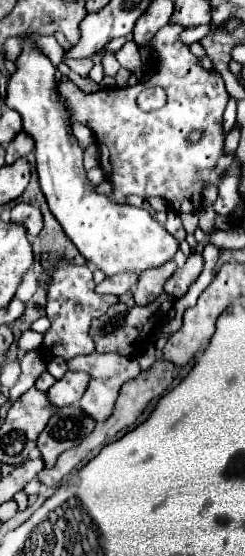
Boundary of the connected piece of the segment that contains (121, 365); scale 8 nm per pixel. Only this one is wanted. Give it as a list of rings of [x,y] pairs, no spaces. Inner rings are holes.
[[[87,354],[87,356],[75,356],[67,362],[67,368],[69,370],[81,370],[81,372],[87,372],[91,376],[89,380],[89,388],[87,392],[83,394],[83,398],[79,400],[79,406],[81,410],[91,416],[95,422],[103,422],[107,416],[111,416],[113,412],[113,404],[115,404],[115,398],[119,396],[119,390],[121,386],[135,378],[141,368],[139,368],[139,362],[135,360],[135,356],[115,356],[115,354]]]

